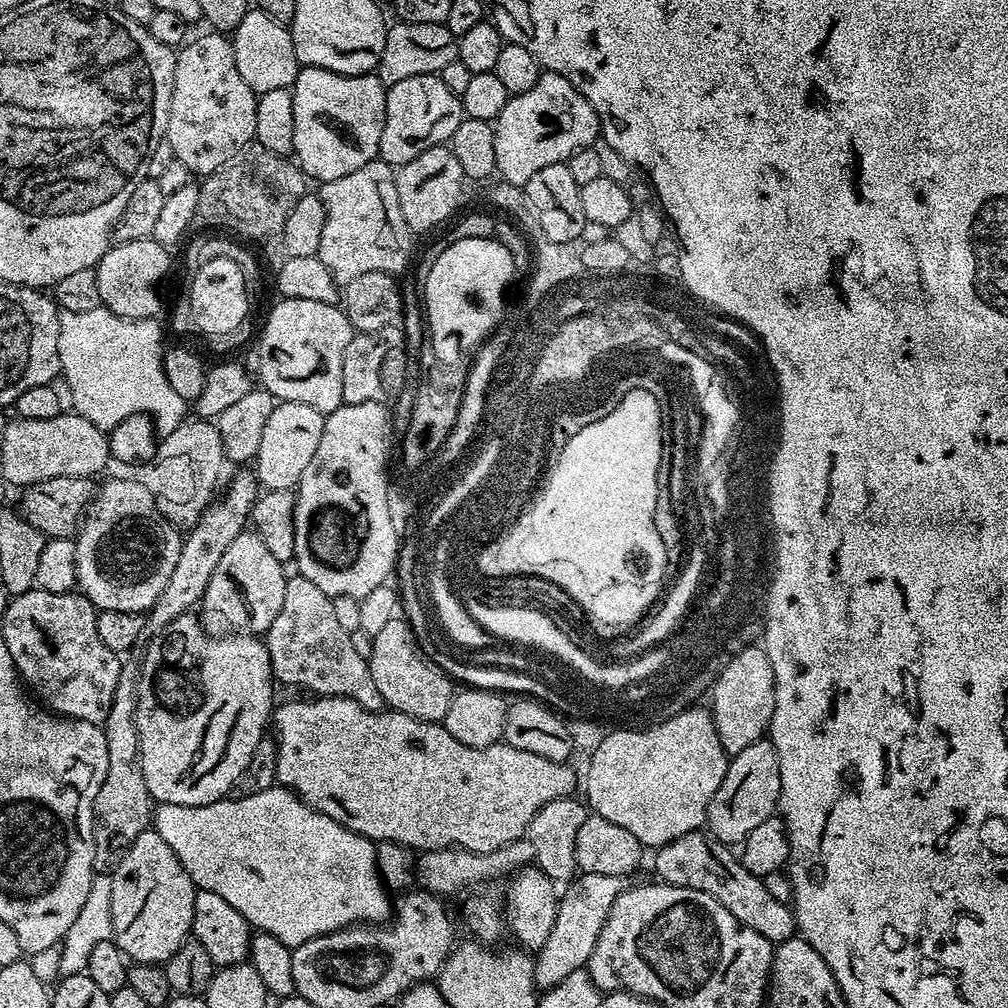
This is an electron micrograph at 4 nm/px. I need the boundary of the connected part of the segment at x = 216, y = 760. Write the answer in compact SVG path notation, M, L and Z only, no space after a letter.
M194 617L174 618L149 639L136 678L136 729L146 790L156 804L191 808L223 800L237 787L258 742L266 736L264 727L269 727L274 716L274 677L267 643L256 634L211 636Z

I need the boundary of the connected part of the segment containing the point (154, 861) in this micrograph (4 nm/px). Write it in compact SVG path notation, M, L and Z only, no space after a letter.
M155 830L138 834L126 850L122 862L111 873L112 939L124 951L129 961L137 964L163 965L174 950L189 939L194 918L194 898L197 887L190 874L178 862L174 850Z

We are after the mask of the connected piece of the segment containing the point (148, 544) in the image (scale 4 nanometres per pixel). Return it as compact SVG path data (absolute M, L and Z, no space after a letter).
M115 478L95 489L74 537L76 588L101 612L147 613L178 563L181 529L158 509L152 489L132 478Z

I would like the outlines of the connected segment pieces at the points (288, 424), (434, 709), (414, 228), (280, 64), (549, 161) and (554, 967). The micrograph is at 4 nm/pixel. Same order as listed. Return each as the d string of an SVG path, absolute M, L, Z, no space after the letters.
M280 402L270 414L262 430L262 442L258 442L258 454L254 461L256 478L261 489L292 490L302 478L302 470L310 466L318 441L322 439L325 413L314 410L314 406L302 406L302 402Z
M393 618L372 638L368 655L370 674L391 711L401 712L415 720L443 721L454 695L454 681L431 655L423 652L411 625L404 618Z
M441 146L426 150L418 154L414 162L399 165L395 174L398 206L402 206L402 218L413 234L428 232L431 228L438 227L443 220L451 221L457 215L456 207L460 204L466 177L462 166L458 166L458 158L454 158L451 147Z
M253 7L238 22L235 32L230 36L234 50L234 62L238 66L238 74L246 81L246 86L257 94L263 92L280 92L291 89L300 73L302 65L294 54L294 42L291 31L285 25L274 22L262 10Z
M541 71L538 82L526 90L526 94L509 96L502 114L494 121L496 137L494 138L494 158L499 179L506 184L522 186L538 170L546 166L563 164L578 150L593 147L600 136L600 119L594 114L594 106L562 74Z
M585 872L577 875L563 889L559 897L554 924L550 934L542 946L535 953L532 969L534 970L534 983L537 989L547 990L562 982L564 978L574 971L583 969L591 958L591 952L598 942L599 932L603 930L608 920L611 907L620 892L626 888L625 881L618 876L610 874L590 874Z

